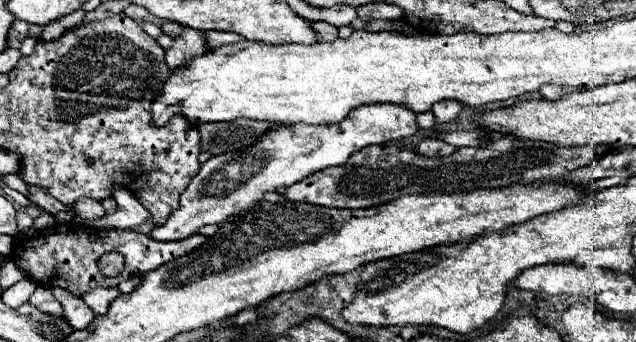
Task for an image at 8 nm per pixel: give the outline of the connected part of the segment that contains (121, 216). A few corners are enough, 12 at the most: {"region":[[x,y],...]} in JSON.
{"region":[[122,185],[112,197],[118,211],[92,221],[95,229],[132,229],[150,213]]}

